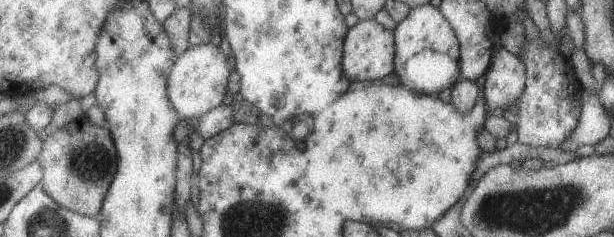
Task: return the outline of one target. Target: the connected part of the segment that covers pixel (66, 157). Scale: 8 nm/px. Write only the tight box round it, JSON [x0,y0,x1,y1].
[38,117,118,218]

